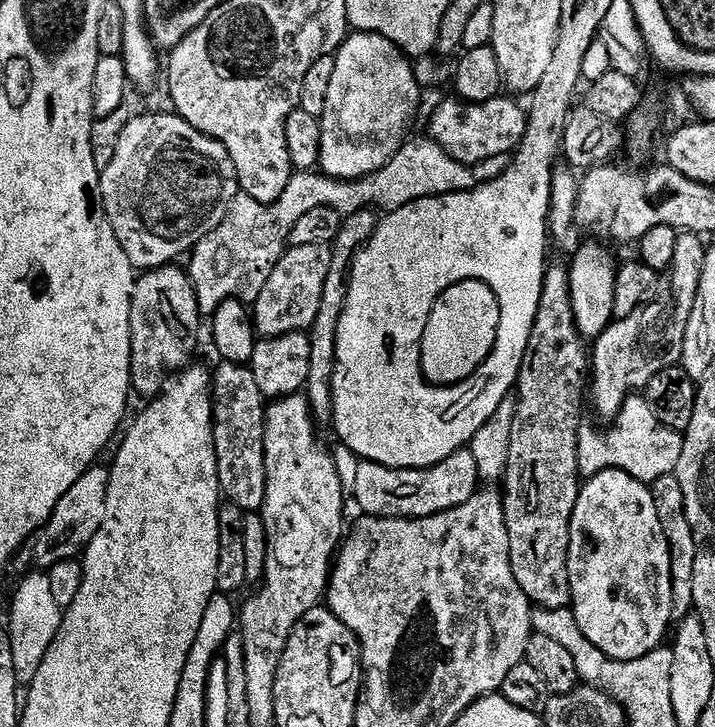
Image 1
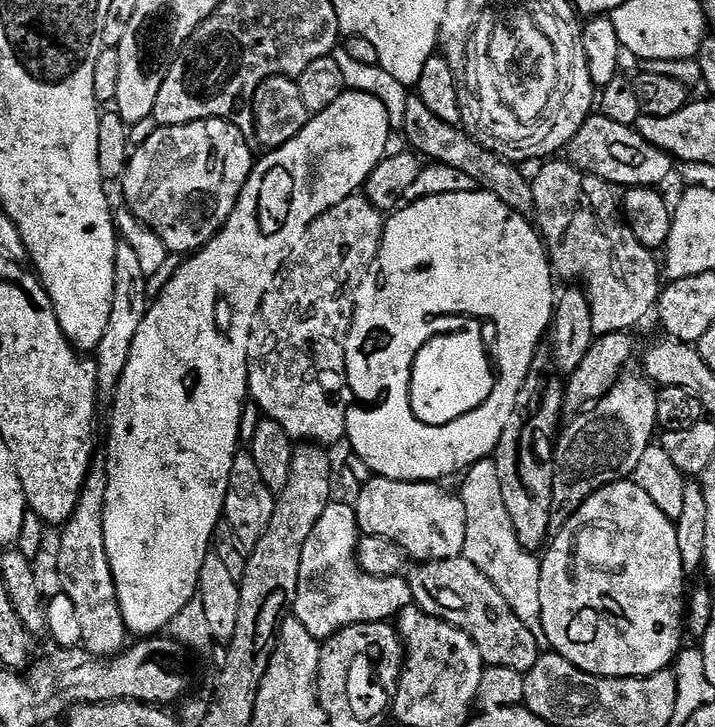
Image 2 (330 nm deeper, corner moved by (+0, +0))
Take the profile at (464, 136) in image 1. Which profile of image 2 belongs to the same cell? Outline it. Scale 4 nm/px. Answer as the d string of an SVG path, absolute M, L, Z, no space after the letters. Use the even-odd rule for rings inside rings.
M602 114L589 116L578 134L574 134L566 149L566 159L578 170L605 180L610 186L624 184L625 189L660 186L658 184L671 174L674 167L672 157L650 146L650 142L646 142L646 138L642 138L642 134L638 134L635 127L610 122L610 118Z

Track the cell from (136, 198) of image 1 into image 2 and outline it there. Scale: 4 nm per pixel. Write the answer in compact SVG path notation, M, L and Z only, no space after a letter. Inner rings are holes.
M213 118L211 120L195 120L194 122L190 122L189 124L170 124L167 126L159 126L156 128L148 138L141 144L135 145L134 151L129 155L128 158L128 168L125 170L123 177L122 177L122 185L124 184L124 200L123 202L126 205L126 208L133 213L143 223L146 227L149 228L149 230L153 231L154 234L158 236L162 240L162 242L166 245L168 248L169 253L172 254L181 254L180 252L184 252L183 254L195 254L200 251L201 248L204 247L205 244L208 244L212 239L215 238L216 235L219 234L221 228L223 228L224 223L228 221L230 218L230 214L236 209L236 203L238 202L238 198L242 194L242 190L246 186L246 182L248 181L248 175L252 173L252 165L254 163L254 155L252 156L252 148L253 145L250 143L248 145L248 140L246 137L243 136L242 133L239 132L238 129L235 128L234 125L232 125L233 121L228 118Z

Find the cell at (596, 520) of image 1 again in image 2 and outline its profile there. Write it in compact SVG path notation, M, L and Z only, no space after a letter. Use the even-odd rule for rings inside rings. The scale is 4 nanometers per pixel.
M631 479L619 480L617 484L598 490L578 511L551 537L546 551L540 560L540 593L542 594L542 630L550 638L550 649L566 658L583 672L595 676L649 676L663 672L675 661L681 651L680 635L686 632L686 592L684 596L686 573L682 566L682 553L678 551L676 525Z

